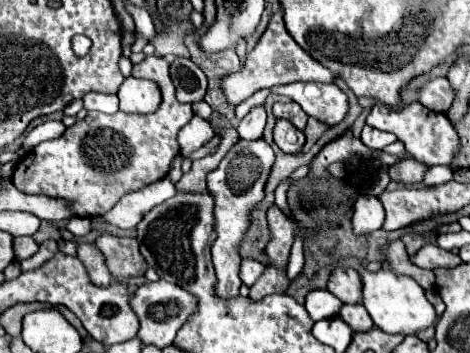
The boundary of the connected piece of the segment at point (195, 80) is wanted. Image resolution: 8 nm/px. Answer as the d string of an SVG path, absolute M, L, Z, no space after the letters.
M177 57L171 63L171 79L181 103L195 103L205 97L207 77L191 59Z

